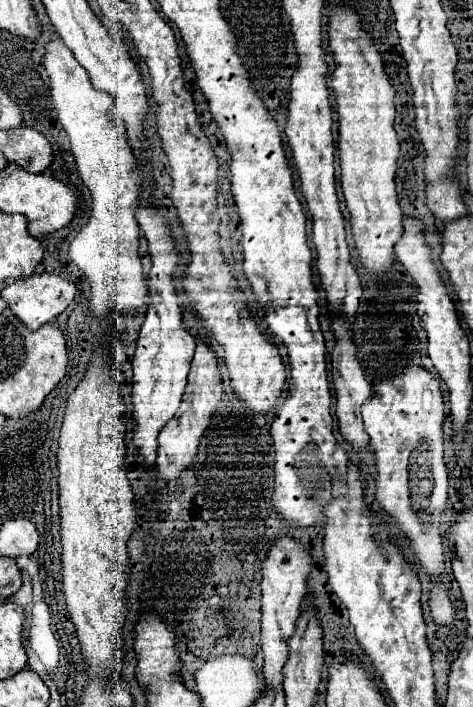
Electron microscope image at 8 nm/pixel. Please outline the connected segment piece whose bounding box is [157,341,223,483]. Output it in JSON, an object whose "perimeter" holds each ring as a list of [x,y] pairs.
{"perimeter":[[[199,341],[197,349],[195,349],[193,363],[191,363],[191,371],[187,377],[187,387],[183,393],[181,407],[175,413],[175,417],[169,421],[169,425],[165,425],[159,433],[157,473],[165,483],[179,479],[187,471],[187,467],[193,463],[193,457],[197,455],[197,449],[201,443],[201,437],[215,415],[215,409],[221,401],[221,395],[223,395],[223,389],[221,389],[221,375],[217,369],[217,357],[211,349],[205,347],[203,341]]]}

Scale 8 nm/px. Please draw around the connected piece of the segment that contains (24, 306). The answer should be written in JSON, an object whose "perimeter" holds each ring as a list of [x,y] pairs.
{"perimeter":[[[41,273],[41,275],[31,275],[31,277],[21,277],[17,281],[13,281],[11,285],[5,287],[5,291],[1,293],[3,299],[7,301],[7,305],[11,307],[11,311],[31,329],[39,329],[45,323],[51,323],[57,319],[57,315],[61,315],[65,311],[65,307],[75,299],[77,295],[77,287],[75,283],[71,283],[69,279],[55,275],[55,273]]]}

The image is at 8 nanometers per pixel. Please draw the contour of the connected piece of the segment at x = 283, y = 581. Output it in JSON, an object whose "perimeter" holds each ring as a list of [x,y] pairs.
{"perimeter":[[[289,535],[275,541],[265,565],[263,565],[263,597],[261,597],[261,649],[263,649],[263,677],[269,689],[283,685],[283,667],[289,659],[289,637],[295,633],[295,623],[299,617],[299,607],[305,595],[305,579],[311,569],[309,553],[295,543]]]}

